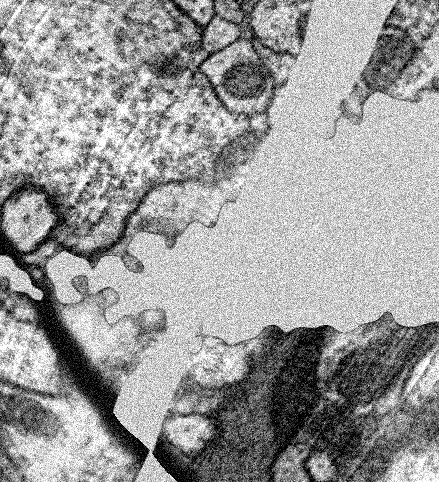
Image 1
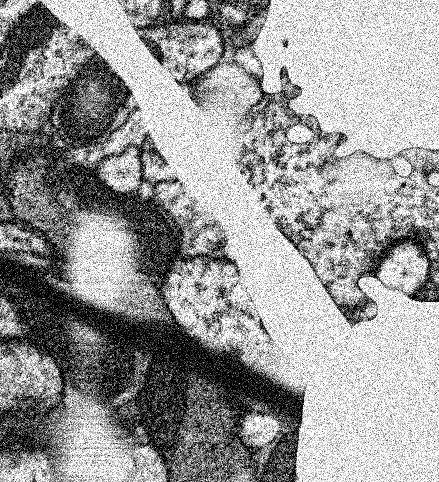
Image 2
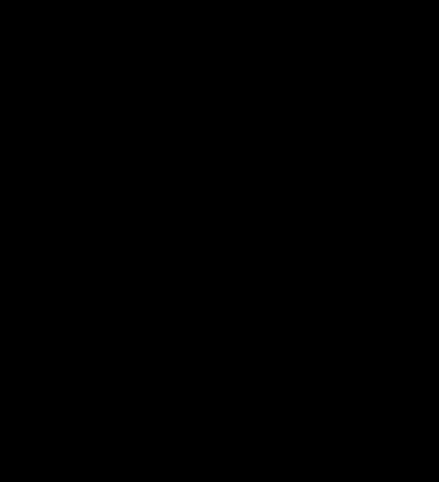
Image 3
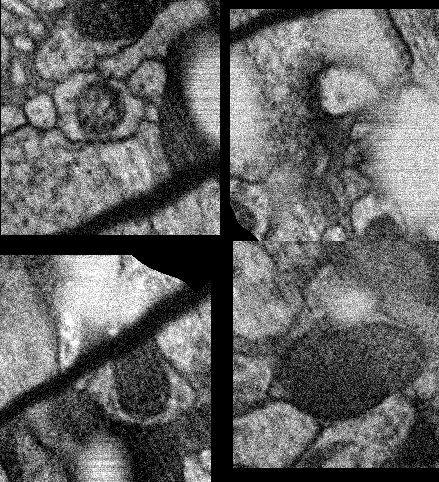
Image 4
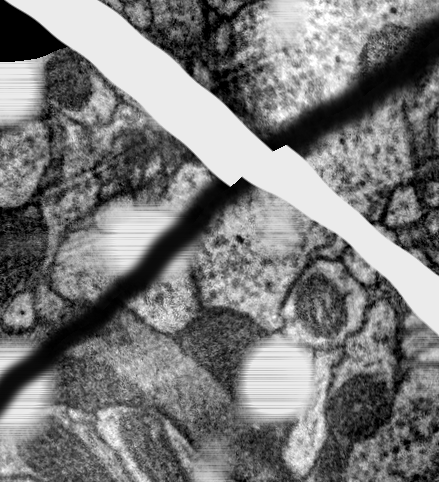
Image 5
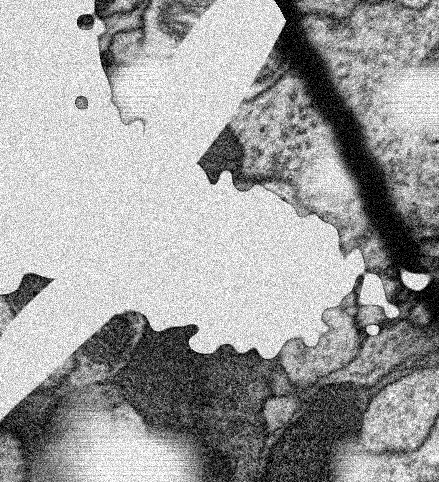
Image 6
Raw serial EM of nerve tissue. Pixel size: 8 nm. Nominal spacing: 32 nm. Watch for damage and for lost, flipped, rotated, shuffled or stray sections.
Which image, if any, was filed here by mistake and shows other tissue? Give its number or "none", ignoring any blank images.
none

